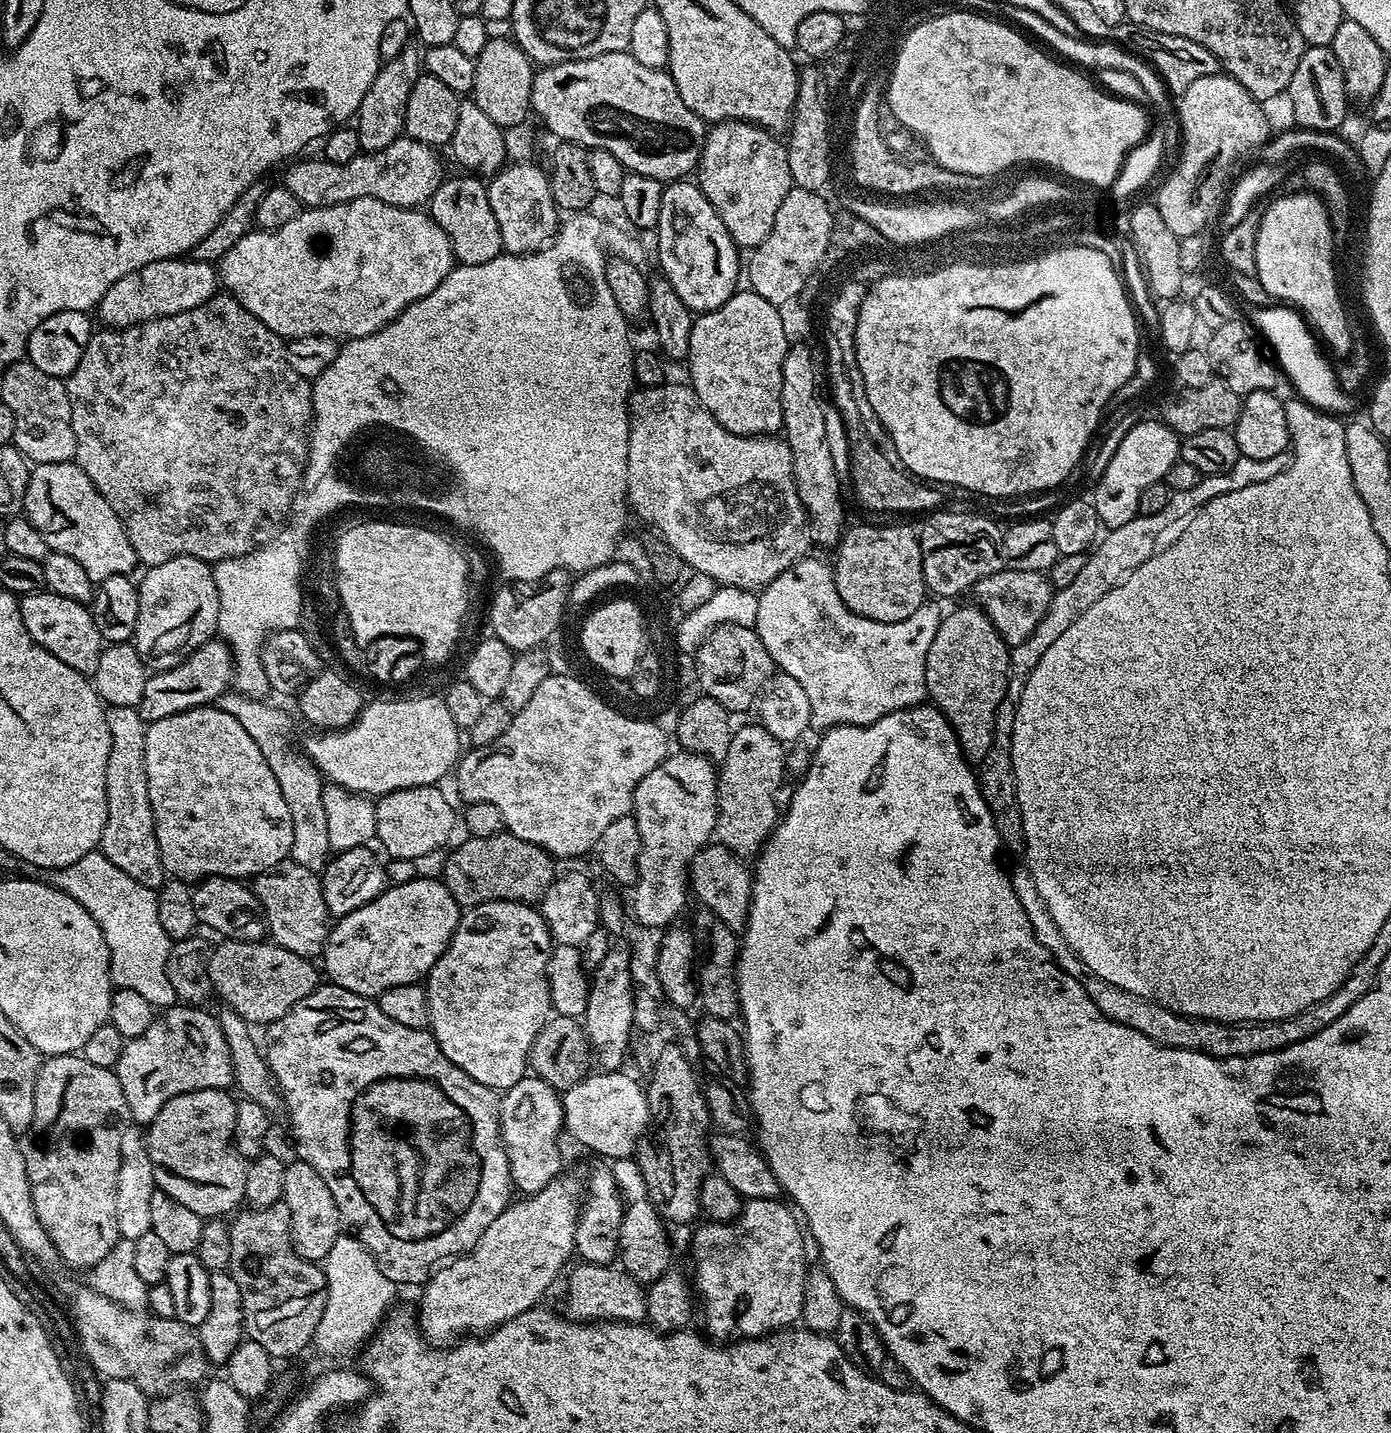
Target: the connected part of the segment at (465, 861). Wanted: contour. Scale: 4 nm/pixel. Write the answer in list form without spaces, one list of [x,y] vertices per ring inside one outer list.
[[[510,831],[490,834],[490,838],[468,836],[448,856],[442,879],[454,894],[461,909],[467,910],[482,902],[513,900],[535,905],[543,901],[546,890],[558,875],[557,861],[547,852],[530,842],[522,842]]]

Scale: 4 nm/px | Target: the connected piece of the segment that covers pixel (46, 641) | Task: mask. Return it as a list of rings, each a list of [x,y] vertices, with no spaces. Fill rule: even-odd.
[[[47,590],[21,595],[19,601],[22,622],[26,630],[30,630],[30,638],[34,638],[38,646],[50,650],[54,658],[66,662],[66,666],[74,670],[85,674],[95,673],[98,658],[106,644],[98,634],[98,626],[94,626],[89,605],[74,602],[74,598],[62,598]]]

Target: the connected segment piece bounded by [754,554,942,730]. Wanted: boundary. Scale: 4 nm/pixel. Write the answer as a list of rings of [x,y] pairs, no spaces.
[[[812,554],[805,555],[803,560],[794,561],[789,568],[782,570],[782,574],[778,578],[774,578],[774,582],[770,582],[767,587],[759,589],[757,600],[758,614],[754,627],[756,634],[762,640],[762,644],[766,646],[766,651],[773,659],[775,667],[781,673],[794,678],[806,692],[810,700],[812,724],[816,728],[818,726],[820,730],[827,730],[835,728],[838,724],[866,726],[878,722],[878,718],[886,718],[886,714],[894,714],[898,710],[906,710],[907,708],[916,708],[929,699],[928,687],[926,686],[926,654],[930,654],[930,642],[934,642],[934,634],[938,634],[942,619],[942,611],[940,612],[939,606],[932,604],[936,602],[926,602],[922,606],[918,606],[918,610],[914,610],[914,614],[910,614],[910,618],[902,618],[902,622],[874,622],[870,618],[862,618],[850,611],[842,602],[842,598],[838,598],[833,565],[831,563],[823,564],[822,561],[815,560]]]

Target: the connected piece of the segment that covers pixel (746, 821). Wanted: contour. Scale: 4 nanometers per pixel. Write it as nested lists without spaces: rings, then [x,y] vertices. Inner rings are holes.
[[[759,722],[744,724],[735,729],[730,738],[730,750],[726,758],[719,761],[716,781],[716,805],[720,807],[716,815],[715,839],[741,858],[755,857],[764,843],[776,829],[776,791],[784,780],[786,772],[785,745],[767,732]]]

